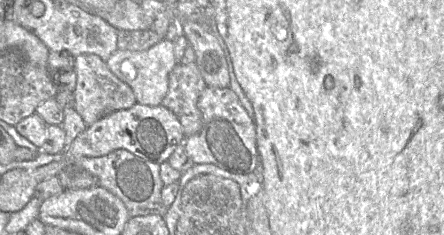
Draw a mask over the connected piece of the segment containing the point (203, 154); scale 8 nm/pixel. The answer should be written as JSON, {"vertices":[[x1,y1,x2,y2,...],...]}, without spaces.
{"vertices":[[207,86,198,99,198,108,202,114,202,128,184,140,185,149,192,161,195,164,214,164,238,174,256,171,259,153,255,122,236,93,230,87]]}

